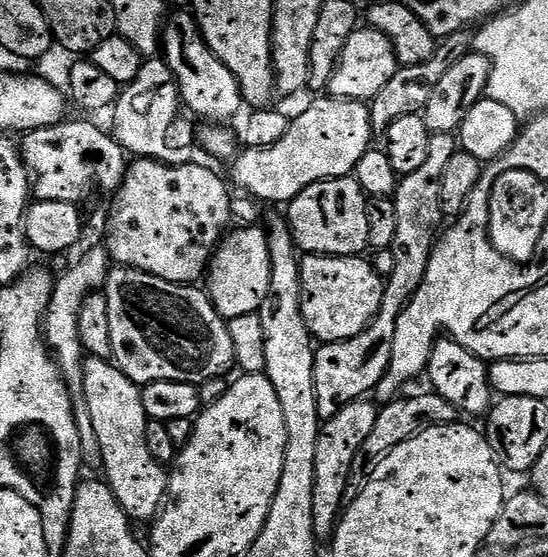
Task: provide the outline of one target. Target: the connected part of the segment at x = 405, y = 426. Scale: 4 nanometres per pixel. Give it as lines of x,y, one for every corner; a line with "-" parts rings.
436,394
428,395
409,396
406,400
394,398
380,405
375,418
375,427
371,429
367,442
363,442
363,446
359,446
359,454
355,454
355,462
351,466
351,474
345,491
346,501
359,498
359,494
363,494
363,486
365,481
369,479
370,471
375,462
384,458
391,450
395,450
395,446
407,442
415,434
419,434
431,426
458,423
458,410
455,406
451,406
451,402
447,402
447,398

